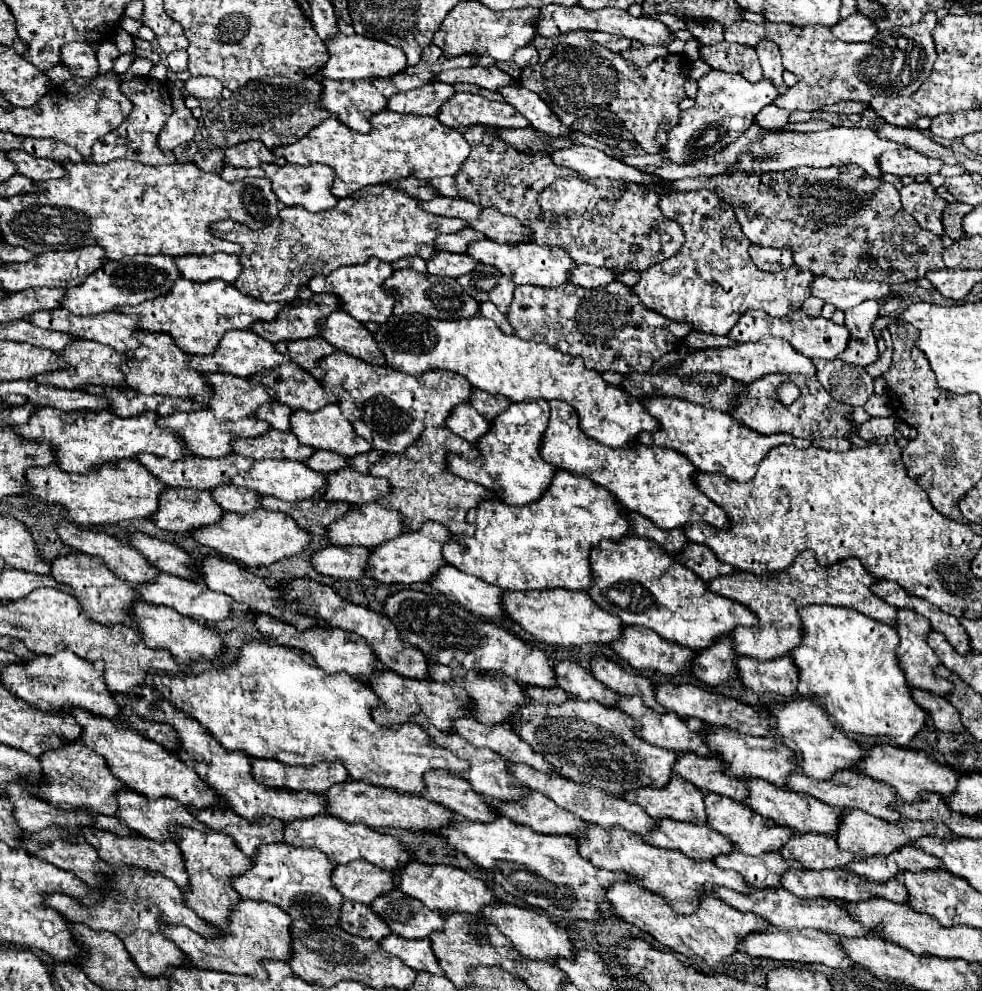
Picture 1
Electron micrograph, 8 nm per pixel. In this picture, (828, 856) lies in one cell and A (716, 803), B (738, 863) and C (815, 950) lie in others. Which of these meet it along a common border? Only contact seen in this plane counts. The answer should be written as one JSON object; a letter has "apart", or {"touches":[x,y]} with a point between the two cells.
{"A":{"touches":[786,841]},"B":{"touches":[789,859]},"C":"apart"}

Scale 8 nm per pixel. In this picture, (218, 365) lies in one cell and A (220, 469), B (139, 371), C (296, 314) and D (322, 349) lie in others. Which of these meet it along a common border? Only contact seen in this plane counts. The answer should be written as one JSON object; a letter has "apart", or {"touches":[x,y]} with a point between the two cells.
{"A":"apart","B":{"touches":[194,367]},"C":{"touches":[262,336]},"D":{"touches":[282,353]}}

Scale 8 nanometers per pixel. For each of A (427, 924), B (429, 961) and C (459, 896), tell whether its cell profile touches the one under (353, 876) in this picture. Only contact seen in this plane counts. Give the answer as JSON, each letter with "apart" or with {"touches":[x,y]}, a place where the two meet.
{"A":{"touches":[381,895]},"B":"apart","C":{"touches":[394,878]}}

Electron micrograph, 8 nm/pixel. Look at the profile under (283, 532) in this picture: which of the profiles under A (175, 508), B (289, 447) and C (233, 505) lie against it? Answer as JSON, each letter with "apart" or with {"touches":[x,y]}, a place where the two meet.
{"A":{"touches":[209,525]},"B":"apart","C":{"touches":[241,513]}}

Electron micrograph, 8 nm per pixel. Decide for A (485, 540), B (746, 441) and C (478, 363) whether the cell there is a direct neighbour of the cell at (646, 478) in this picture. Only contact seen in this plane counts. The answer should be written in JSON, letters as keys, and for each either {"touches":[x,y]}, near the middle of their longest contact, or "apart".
{"A":{"touches":[596,485]},"B":{"touches":[672,449]},"C":{"touches":[582,429]}}

